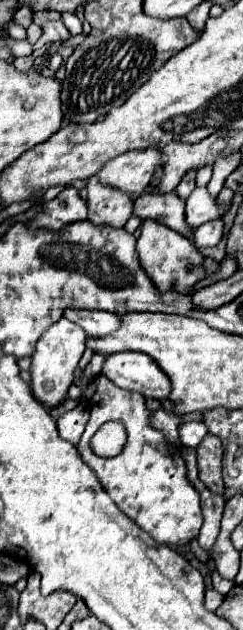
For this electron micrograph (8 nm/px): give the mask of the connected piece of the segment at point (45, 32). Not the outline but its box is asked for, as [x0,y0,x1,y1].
[36,21,70,47]

